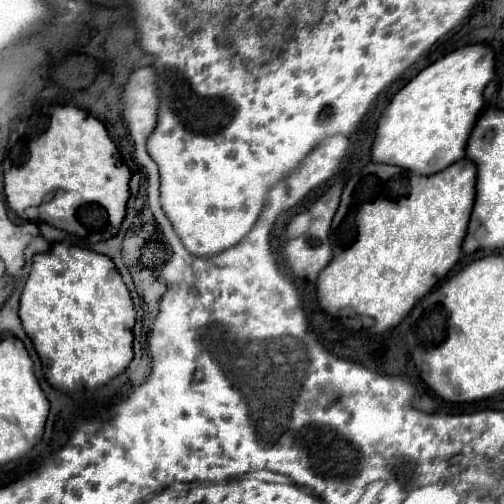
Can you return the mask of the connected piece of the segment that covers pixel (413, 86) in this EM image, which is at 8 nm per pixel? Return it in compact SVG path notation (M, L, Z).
M484 44L458 48L424 68L386 106L376 124L372 162L398 164L432 176L464 158L466 140L484 110L484 88L494 78L494 52Z

